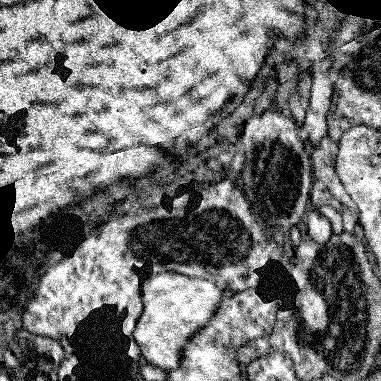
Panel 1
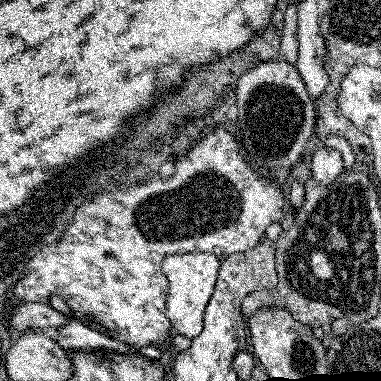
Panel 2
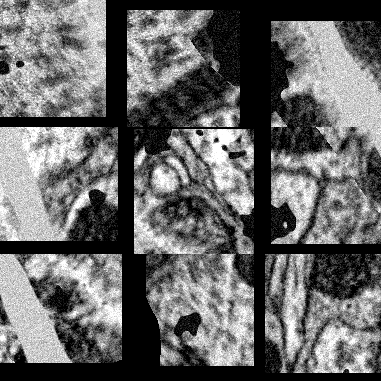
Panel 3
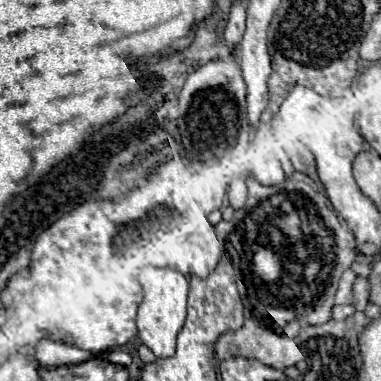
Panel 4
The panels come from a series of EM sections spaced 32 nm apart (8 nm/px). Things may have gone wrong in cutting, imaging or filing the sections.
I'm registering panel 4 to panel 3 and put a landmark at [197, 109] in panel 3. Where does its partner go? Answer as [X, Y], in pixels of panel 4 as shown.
[71, 203]

